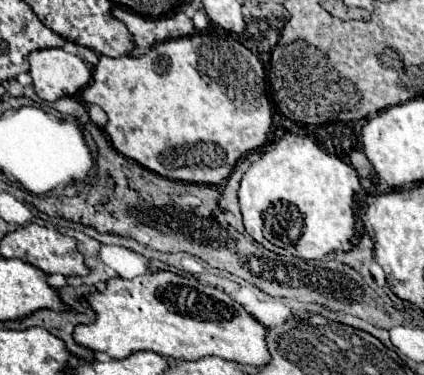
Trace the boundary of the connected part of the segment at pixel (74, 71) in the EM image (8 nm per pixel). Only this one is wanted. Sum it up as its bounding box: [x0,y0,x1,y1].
[29,47,91,101]

